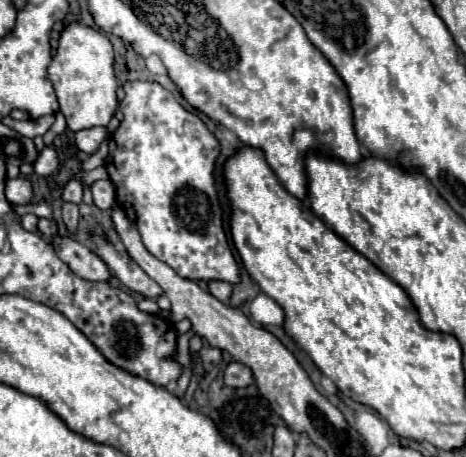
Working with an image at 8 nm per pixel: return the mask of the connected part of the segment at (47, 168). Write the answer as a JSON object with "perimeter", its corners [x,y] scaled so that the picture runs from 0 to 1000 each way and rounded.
{"perimeter":[[[109,319],[109,328],[88,333],[88,341],[79,346],[79,354],[75,354],[75,363],[71,363],[71,376],[75,376],[79,385],[105,387],[105,381],[114,381],[114,376],[122,372],[122,363],[127,363],[122,337],[118,337],[118,328],[114,328],[114,319]]]}

